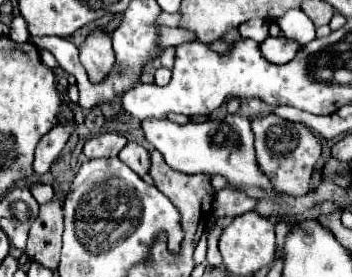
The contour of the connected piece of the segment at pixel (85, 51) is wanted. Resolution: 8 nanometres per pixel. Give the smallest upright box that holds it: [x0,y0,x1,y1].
[80,28,116,82]

